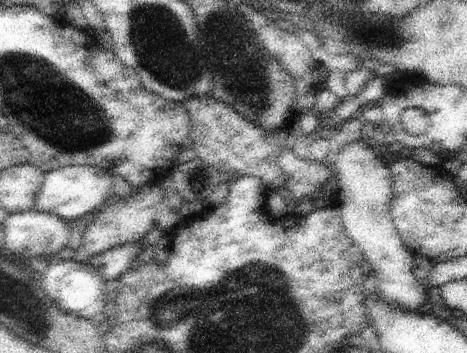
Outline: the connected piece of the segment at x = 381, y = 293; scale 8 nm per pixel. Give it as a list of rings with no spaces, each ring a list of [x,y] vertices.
[[[363,141],[346,144],[338,154],[338,178],[334,200],[338,204],[345,232],[362,252],[363,260],[368,260],[376,274],[377,296],[386,305],[418,311],[423,309],[424,281],[413,272],[414,255],[402,243],[391,218],[393,200],[393,175],[389,168],[389,158],[381,148],[365,146]]]

